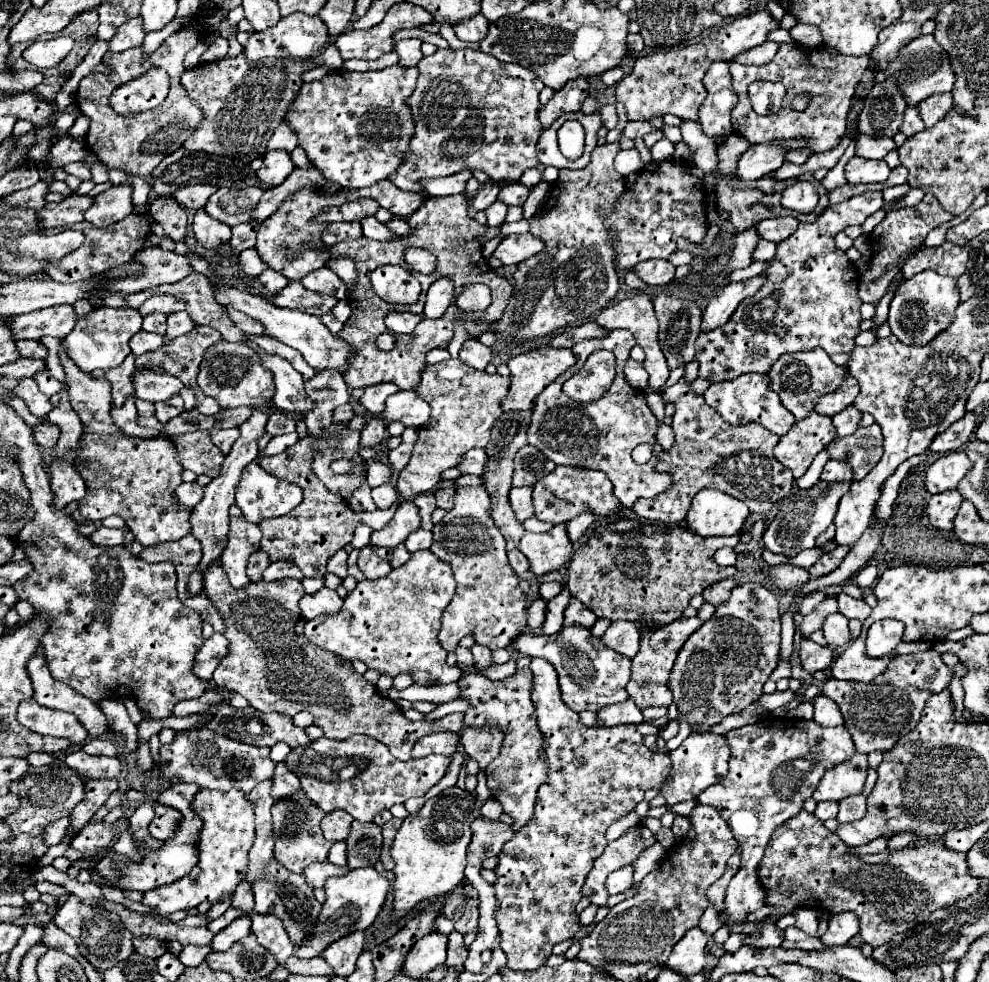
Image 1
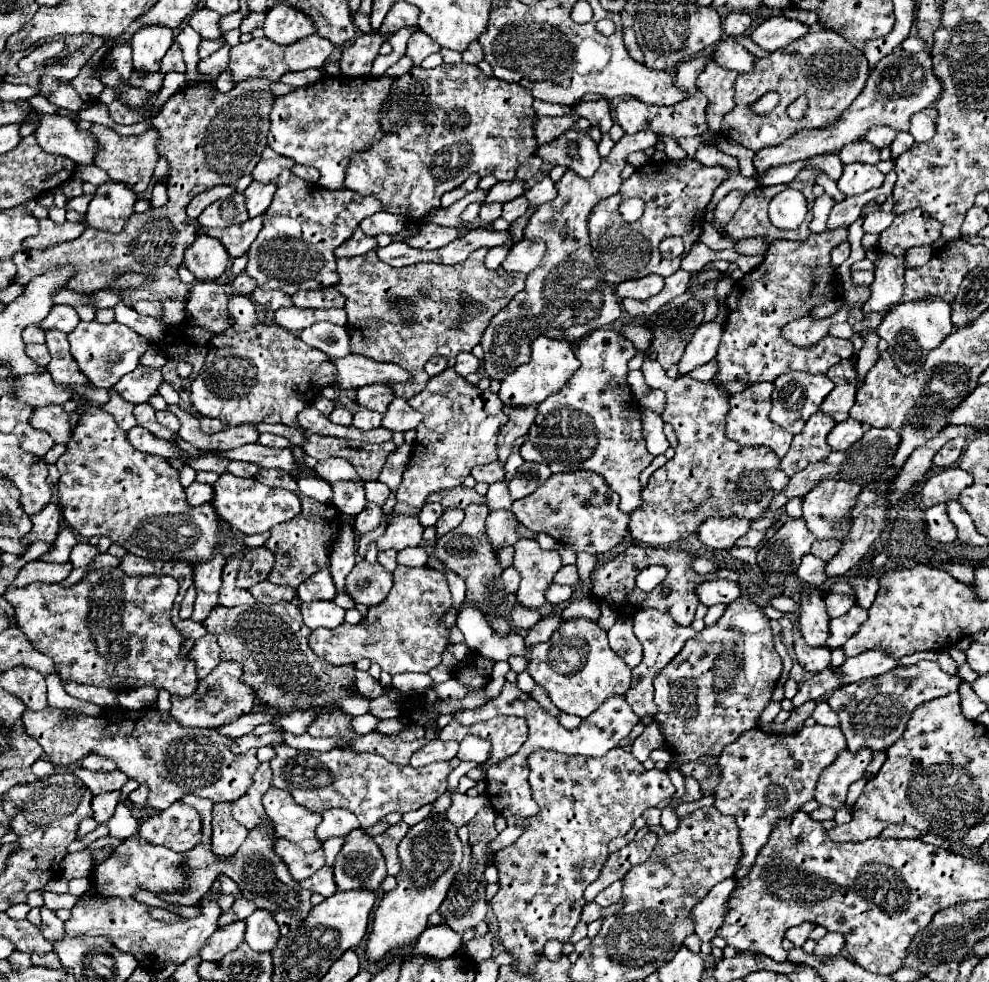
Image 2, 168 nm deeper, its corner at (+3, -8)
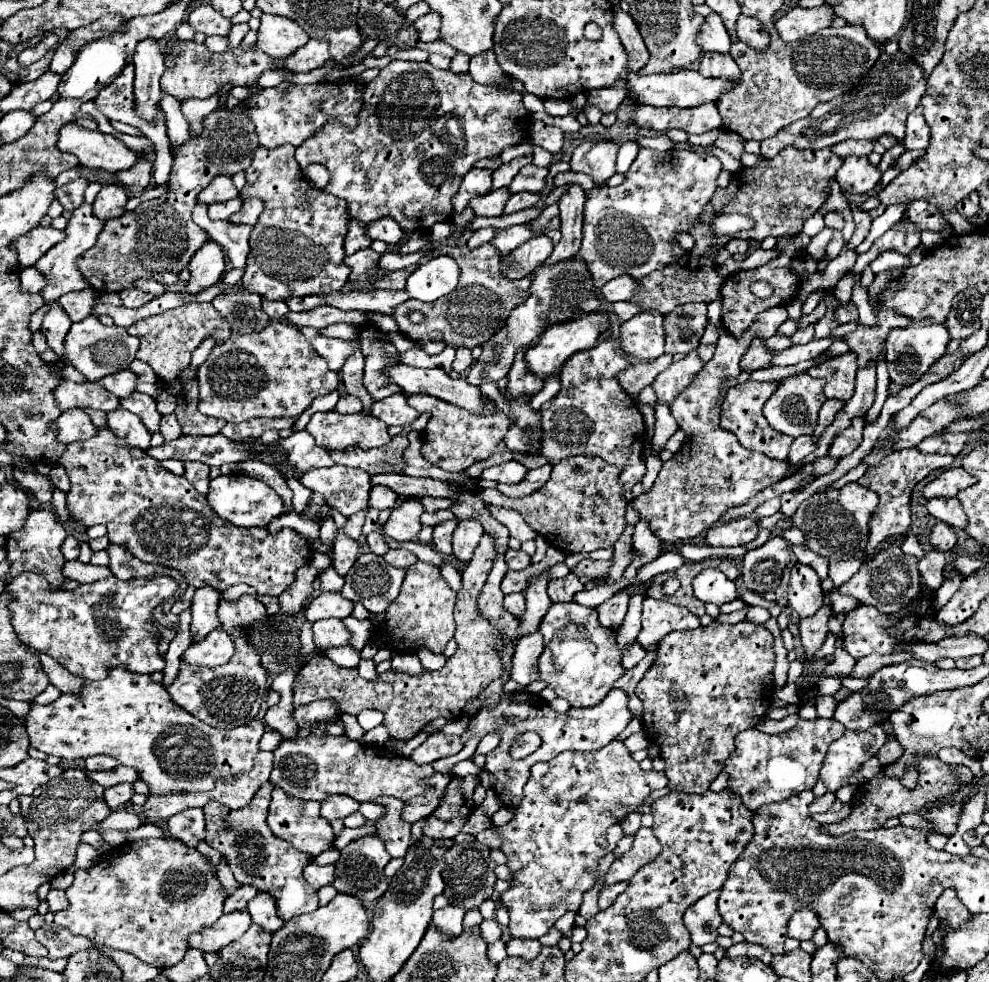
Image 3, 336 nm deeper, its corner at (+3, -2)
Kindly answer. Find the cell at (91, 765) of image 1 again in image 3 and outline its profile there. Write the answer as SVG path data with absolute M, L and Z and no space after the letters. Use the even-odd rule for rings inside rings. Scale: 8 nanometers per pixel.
M119 765L111 771L87 771L87 777L107 789L107 787L115 787L119 783L133 783L135 779L139 779L139 773L131 767Z

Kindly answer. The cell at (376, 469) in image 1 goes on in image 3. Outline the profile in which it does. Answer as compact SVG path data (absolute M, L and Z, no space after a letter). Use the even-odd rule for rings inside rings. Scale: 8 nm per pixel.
M371 487L369 491L369 507L373 509L389 509L393 507L395 499L397 499L397 493L395 491L389 491L389 487Z

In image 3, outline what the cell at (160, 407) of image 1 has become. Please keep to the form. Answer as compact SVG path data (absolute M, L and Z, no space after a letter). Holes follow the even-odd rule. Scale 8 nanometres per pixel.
M175 413L163 415L159 433L165 437L165 441L173 441L173 439L177 439L181 435L181 425L177 423L177 415Z

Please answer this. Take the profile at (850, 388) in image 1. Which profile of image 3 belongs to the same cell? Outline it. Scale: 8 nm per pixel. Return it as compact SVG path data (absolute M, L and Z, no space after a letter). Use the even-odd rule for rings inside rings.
M847 351L839 357L829 359L829 363L815 365L807 371L811 377L825 377L825 395L827 399L847 401L853 395L855 373L857 373L857 355Z

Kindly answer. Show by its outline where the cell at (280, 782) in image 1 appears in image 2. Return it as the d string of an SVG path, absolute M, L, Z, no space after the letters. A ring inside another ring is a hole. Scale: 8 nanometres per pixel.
M269 789L263 797L263 807L269 819L273 821L275 833L283 839L297 843L305 853L313 853L321 849L323 841L315 835L317 825L321 823L321 815L297 805L289 793L281 789Z

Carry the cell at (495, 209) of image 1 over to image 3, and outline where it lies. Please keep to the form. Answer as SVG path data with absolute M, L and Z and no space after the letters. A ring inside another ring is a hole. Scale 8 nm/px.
M503 187L503 189L495 189L487 195L479 195L475 199L471 199L471 209L475 215L485 215L485 217L491 217L491 215L503 215L503 207L509 199L509 191Z

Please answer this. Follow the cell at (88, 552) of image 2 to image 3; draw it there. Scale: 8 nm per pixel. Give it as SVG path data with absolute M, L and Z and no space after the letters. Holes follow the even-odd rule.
M67 535L67 539L63 541L61 549L63 549L63 555L65 555L67 561L77 559L77 555L79 555L79 539L75 535Z

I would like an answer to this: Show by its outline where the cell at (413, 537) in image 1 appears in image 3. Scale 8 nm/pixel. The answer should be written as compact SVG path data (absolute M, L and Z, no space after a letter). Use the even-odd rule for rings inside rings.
M389 549L383 557L389 565L393 567L401 567L401 569L407 569L409 565L413 565L417 561L417 557L411 553L411 551L405 551L405 549Z

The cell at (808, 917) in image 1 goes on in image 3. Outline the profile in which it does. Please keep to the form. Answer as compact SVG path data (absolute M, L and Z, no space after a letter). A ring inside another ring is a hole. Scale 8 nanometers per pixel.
M801 909L797 911L791 919L789 919L789 931L787 935L797 939L797 941L805 941L805 939L811 939L815 929L819 927L819 919L817 919L817 913L811 911L811 909Z

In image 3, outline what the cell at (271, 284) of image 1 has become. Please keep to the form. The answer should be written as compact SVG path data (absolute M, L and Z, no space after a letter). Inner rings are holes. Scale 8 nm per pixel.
M263 299L263 311L265 311L271 319L281 319L281 317L289 311L289 307L287 307L287 303L285 303L283 299L277 299L277 301L273 301L273 299Z

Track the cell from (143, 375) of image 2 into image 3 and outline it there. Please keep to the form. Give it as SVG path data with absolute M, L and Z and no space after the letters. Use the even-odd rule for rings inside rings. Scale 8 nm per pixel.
M125 369L125 371L117 371L113 375L107 375L105 379L101 379L101 383L103 383L103 387L107 391L111 391L119 399L123 399L123 397L127 397L127 395L131 395L135 391L137 375L131 369Z

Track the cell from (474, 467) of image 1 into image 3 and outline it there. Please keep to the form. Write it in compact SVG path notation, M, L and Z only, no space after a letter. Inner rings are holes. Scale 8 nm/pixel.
M507 461L507 463L499 463L493 467L487 467L481 477L483 479L493 479L497 483L519 483L527 473L527 467L517 463L517 461Z

